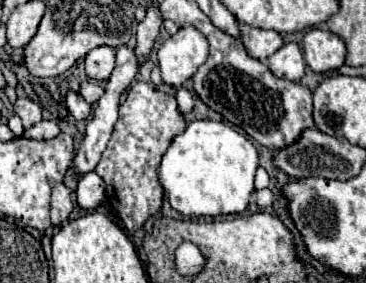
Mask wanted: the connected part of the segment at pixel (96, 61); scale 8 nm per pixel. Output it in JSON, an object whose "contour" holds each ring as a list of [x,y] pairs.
{"contour":[[[96,47],[86,55],[86,75],[96,81],[104,81],[114,71],[116,49],[114,47]]]}

